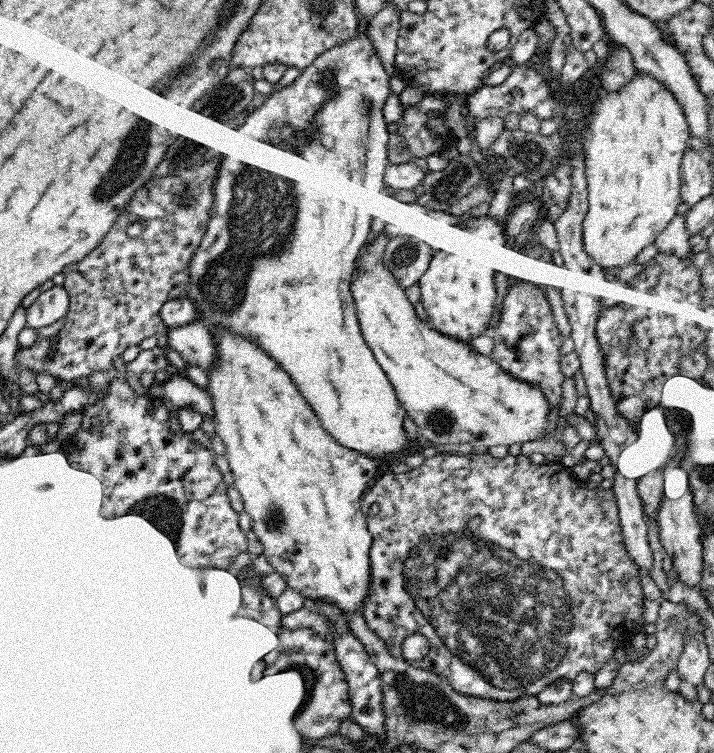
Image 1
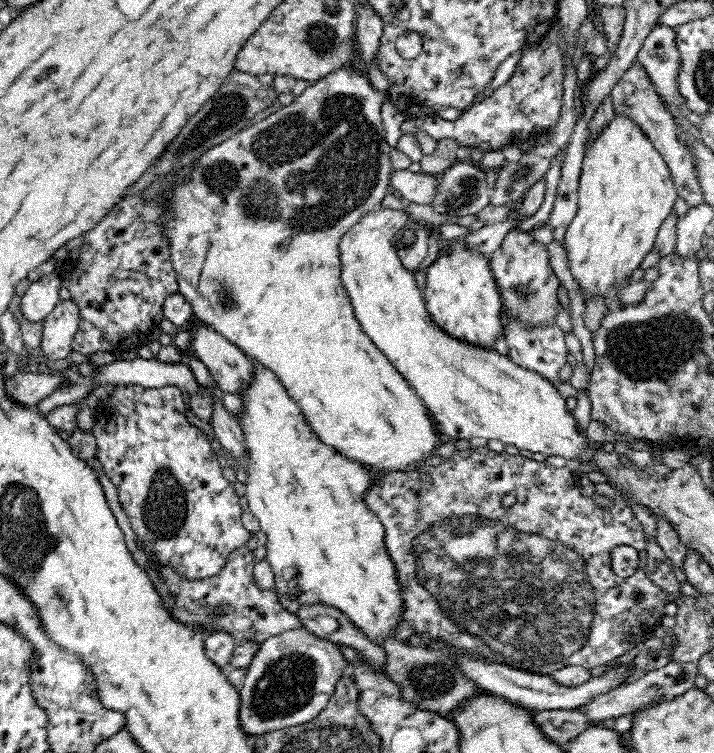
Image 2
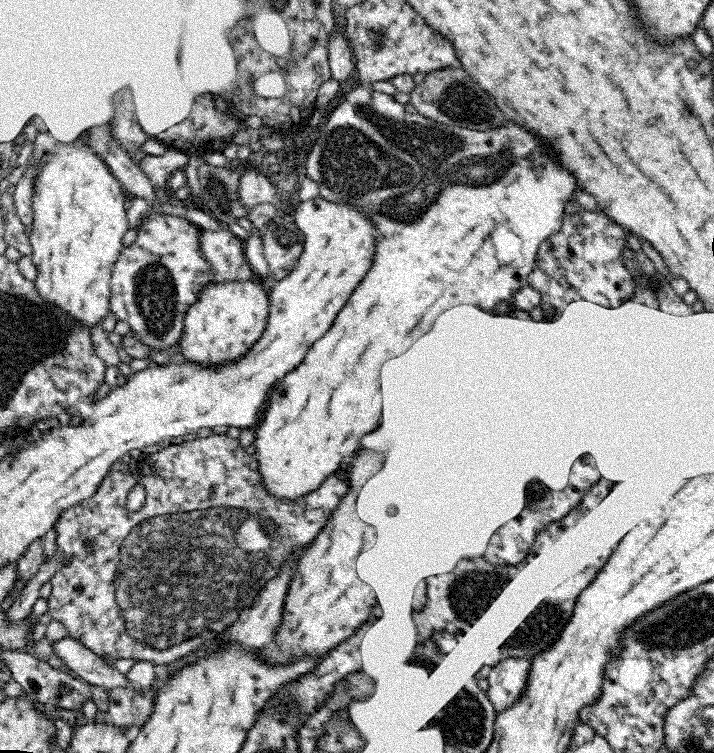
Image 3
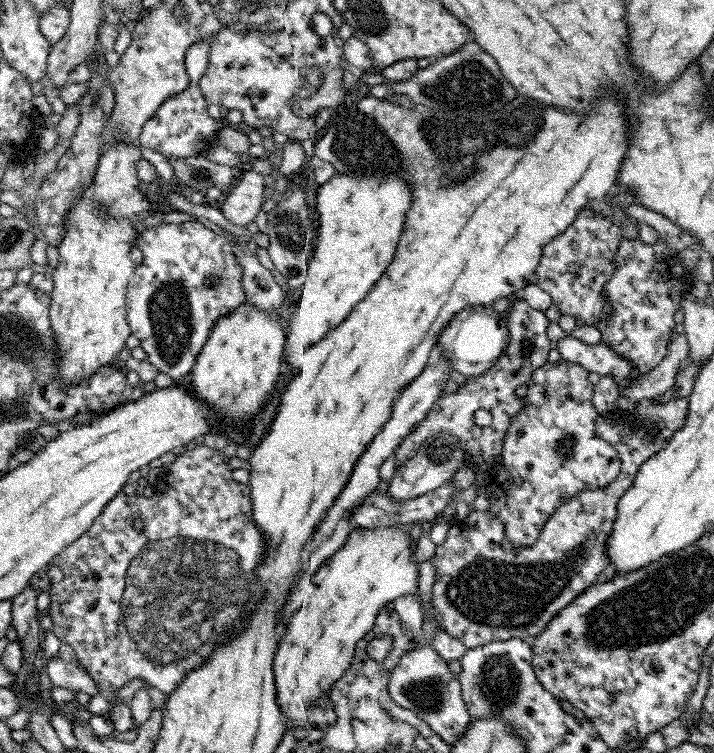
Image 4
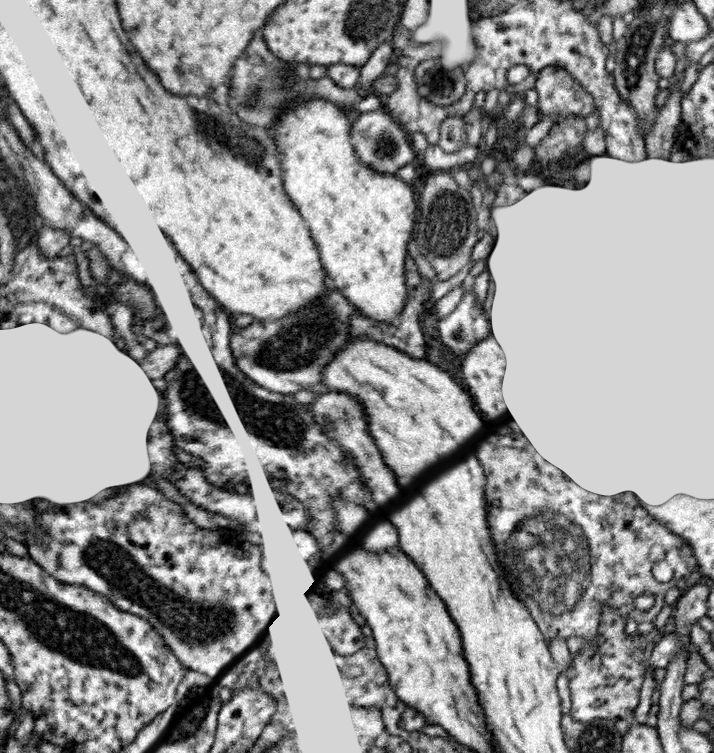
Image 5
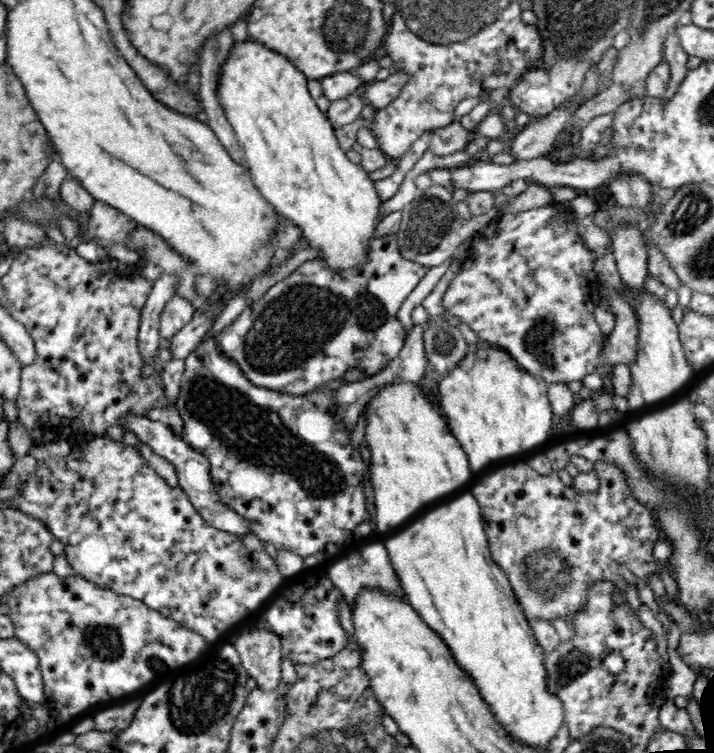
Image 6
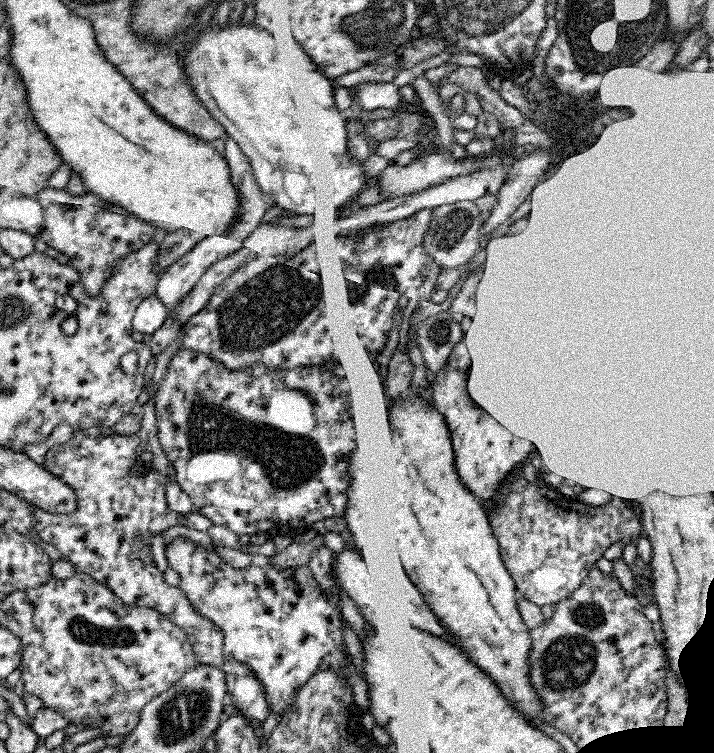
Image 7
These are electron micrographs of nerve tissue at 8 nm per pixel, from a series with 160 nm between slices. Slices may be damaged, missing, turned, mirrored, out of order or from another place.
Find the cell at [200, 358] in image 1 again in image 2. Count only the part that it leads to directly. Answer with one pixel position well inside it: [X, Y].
[230, 367]

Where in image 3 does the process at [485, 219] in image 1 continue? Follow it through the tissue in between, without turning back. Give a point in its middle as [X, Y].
[227, 325]

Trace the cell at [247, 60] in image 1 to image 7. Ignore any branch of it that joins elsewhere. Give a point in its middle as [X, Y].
[343, 12]

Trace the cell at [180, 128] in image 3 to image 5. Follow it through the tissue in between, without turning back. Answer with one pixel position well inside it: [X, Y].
[557, 94]

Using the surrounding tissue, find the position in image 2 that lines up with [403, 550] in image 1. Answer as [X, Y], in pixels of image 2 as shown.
[413, 541]

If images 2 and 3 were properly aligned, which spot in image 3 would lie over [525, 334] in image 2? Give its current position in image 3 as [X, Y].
[165, 329]

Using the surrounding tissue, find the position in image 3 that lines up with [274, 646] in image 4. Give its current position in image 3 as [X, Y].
[260, 613]

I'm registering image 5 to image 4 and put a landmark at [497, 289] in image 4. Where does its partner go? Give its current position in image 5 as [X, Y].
[232, 310]

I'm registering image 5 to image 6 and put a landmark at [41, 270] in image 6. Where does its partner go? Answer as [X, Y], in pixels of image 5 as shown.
[23, 290]

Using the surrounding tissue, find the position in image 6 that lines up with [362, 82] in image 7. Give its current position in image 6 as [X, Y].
[337, 81]

